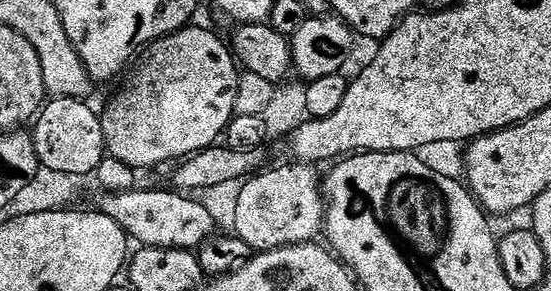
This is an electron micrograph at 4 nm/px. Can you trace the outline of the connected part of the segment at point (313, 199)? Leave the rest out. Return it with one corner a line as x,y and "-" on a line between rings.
300,161
290,162
290,167
277,167
274,171
271,169
262,170
260,173
253,175
252,177
246,178
244,182
240,184
241,192
237,195
237,204
233,207
233,227
232,230
240,237
243,241
247,241
247,245
251,245
254,252
260,253
262,251
277,251
281,247
299,247
302,245
309,245
314,242
312,241
316,235
322,234
325,226
325,208
327,206
327,200
323,194
323,179
319,174
317,176
318,168
308,163
302,163

